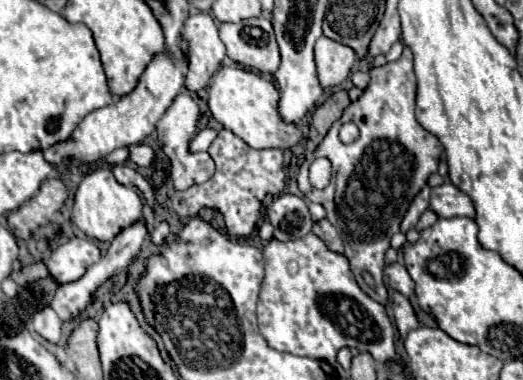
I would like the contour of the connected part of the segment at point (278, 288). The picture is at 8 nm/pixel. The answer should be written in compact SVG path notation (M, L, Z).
M309 232L299 240L267 242L267 246L263 248L263 256L265 280L259 294L257 320L259 330L271 348L297 356L307 356L313 360L327 360L329 364L335 362L339 348L355 348L359 352L369 352L381 364L395 358L395 332L387 310L359 288L345 254L331 252L319 236Z

